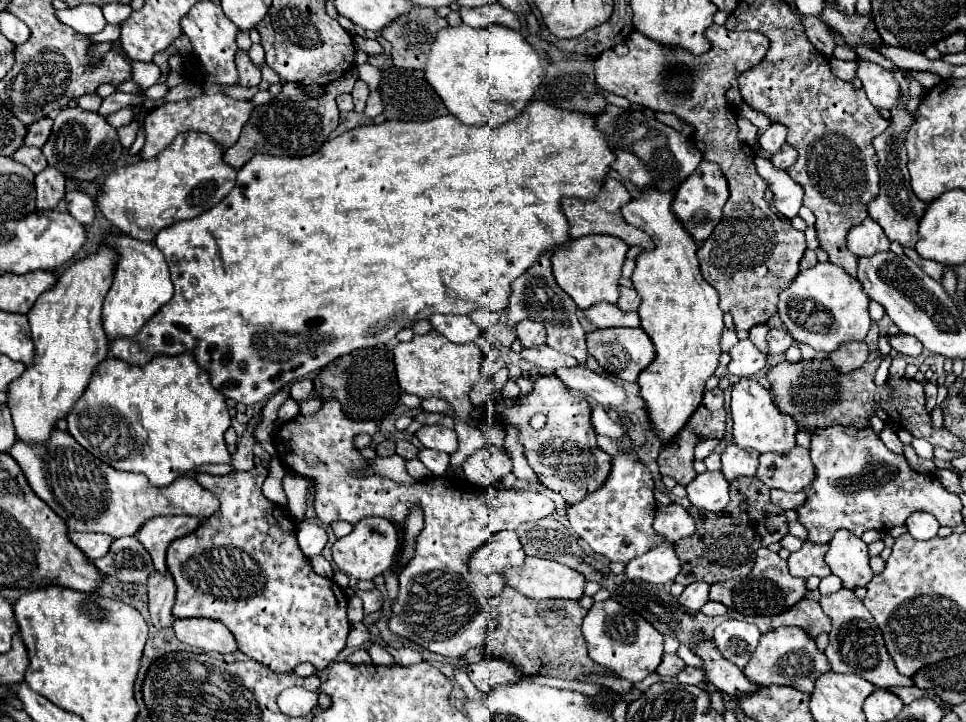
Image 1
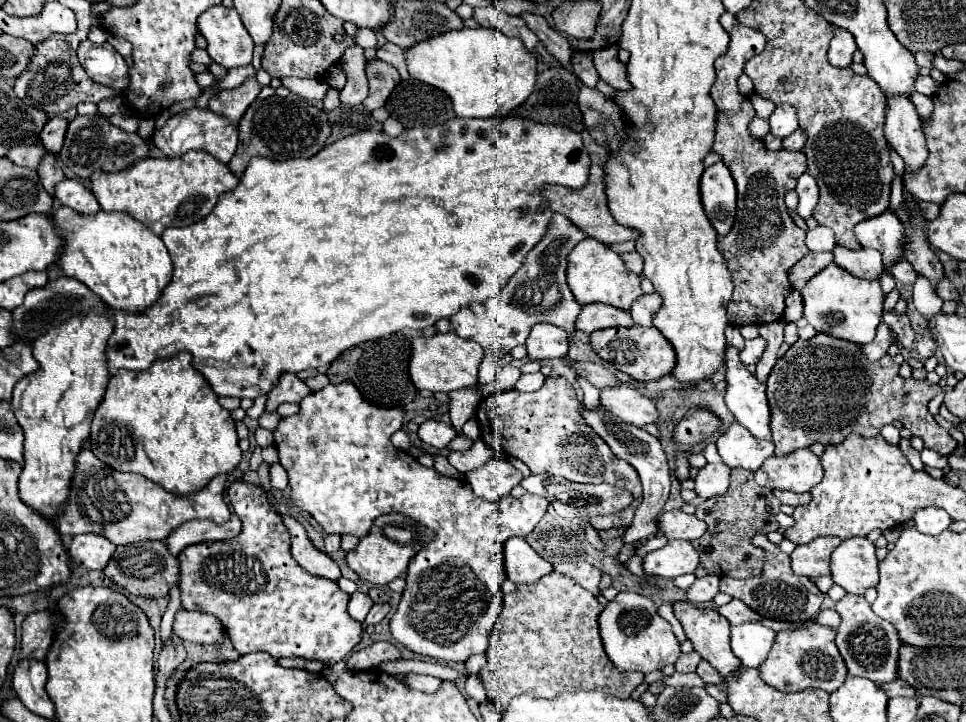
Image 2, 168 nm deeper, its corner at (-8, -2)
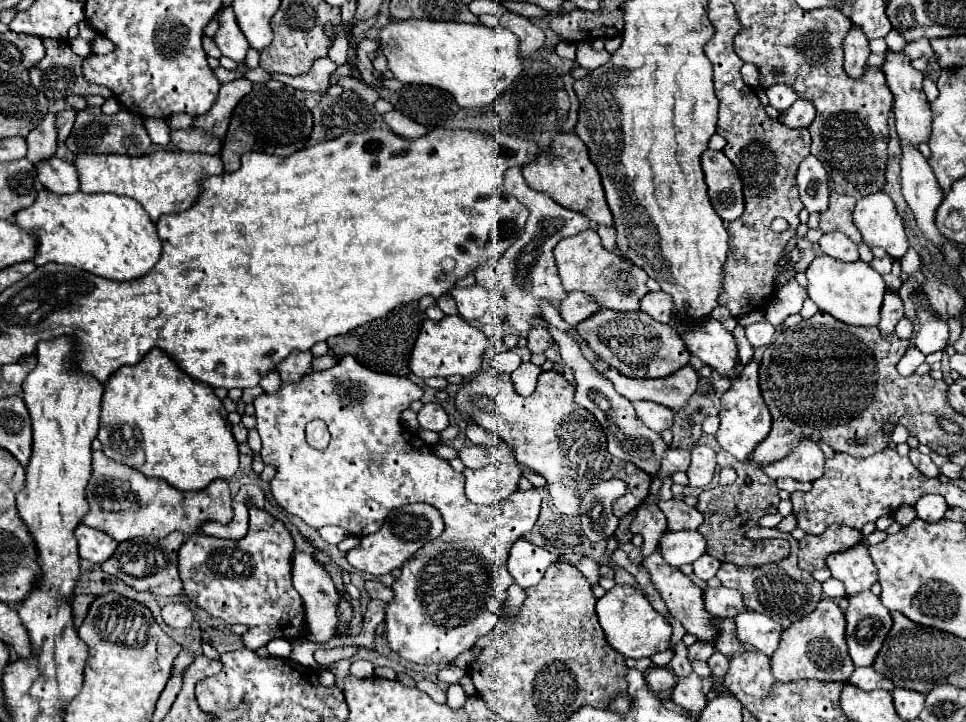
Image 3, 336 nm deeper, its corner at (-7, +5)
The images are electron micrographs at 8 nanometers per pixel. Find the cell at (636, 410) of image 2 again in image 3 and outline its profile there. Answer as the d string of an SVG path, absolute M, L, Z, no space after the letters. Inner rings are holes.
M635 402L635 410L637 410L639 420L645 422L655 432L663 432L673 426L675 412L667 410L665 406L659 406L653 402Z

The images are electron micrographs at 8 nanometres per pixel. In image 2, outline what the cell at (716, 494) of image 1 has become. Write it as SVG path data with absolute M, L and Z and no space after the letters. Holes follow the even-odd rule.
M724 463L718 465L706 465L698 471L696 475L696 493L702 499L710 499L710 497L718 497L724 495L728 491L728 483L730 483L730 469Z

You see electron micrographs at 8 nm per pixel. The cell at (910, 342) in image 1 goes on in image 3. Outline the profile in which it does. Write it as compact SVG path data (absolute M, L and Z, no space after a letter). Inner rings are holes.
M941 318L923 322L917 328L917 334L915 334L915 346L923 354L931 354L931 352L943 350L947 346L947 340L949 340L949 326Z

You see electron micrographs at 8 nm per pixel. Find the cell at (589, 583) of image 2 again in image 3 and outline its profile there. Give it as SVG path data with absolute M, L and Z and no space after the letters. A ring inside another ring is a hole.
M583 558L579 564L577 564L577 570L589 580L591 586L595 586L599 582L599 562L593 560L593 558Z

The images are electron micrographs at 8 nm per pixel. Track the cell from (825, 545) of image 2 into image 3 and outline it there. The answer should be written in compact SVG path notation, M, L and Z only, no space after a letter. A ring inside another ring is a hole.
M833 524L829 526L823 534L819 536L811 536L807 534L799 544L799 568L813 572L817 568L825 568L825 558L829 554L835 552L843 552L849 550L857 544L861 544L865 538L859 530L851 528L851 526L841 526L841 524Z

